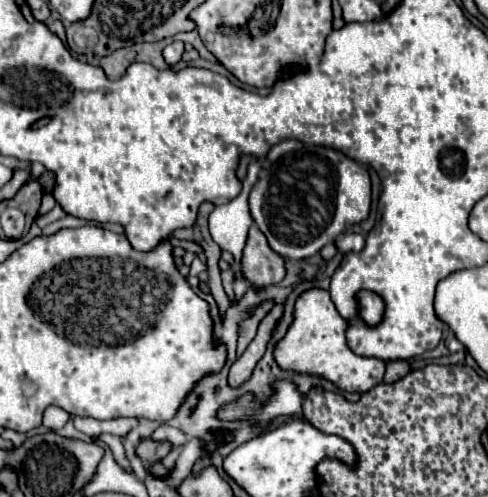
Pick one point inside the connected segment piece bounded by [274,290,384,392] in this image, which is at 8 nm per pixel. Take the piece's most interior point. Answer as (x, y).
(315, 343)

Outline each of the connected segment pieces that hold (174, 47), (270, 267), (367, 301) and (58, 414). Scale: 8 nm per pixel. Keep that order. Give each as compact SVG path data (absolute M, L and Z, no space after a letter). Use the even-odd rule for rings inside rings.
M172 42L164 48L164 60L168 66L176 66L180 60L182 60L182 54L184 54L184 44L182 42Z
M252 224L248 232L248 242L244 246L242 276L256 290L272 286L286 276L284 260L268 246L266 236L258 230L256 224Z
M360 292L358 300L360 300L360 316L366 320L366 324L376 326L384 316L382 298L376 296L374 292Z
M48 406L44 410L44 422L42 424L50 430L60 430L68 422L68 418L70 418L70 414L66 410L62 410L58 406Z

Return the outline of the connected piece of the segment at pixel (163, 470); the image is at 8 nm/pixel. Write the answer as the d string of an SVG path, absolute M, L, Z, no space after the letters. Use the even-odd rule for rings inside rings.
M156 460L156 462L150 464L146 470L148 470L148 474L152 474L154 478L162 478L162 480L168 478L170 472L172 472L172 468L170 468L170 466L164 466L162 460Z

